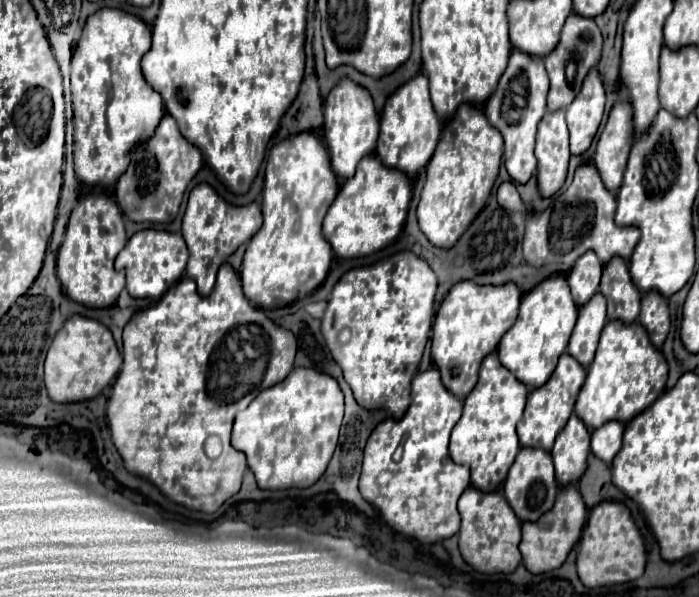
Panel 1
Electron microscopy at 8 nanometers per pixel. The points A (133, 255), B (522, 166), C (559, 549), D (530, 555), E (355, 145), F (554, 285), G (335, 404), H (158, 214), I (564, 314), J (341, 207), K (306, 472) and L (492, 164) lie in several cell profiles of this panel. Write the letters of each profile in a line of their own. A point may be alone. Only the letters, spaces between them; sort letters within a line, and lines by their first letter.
A
B
C D
E
F I
G K
H
J
L

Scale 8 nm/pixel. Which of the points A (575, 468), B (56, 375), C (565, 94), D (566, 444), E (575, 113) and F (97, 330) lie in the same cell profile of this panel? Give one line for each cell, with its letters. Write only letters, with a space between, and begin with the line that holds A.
A D
B F
C
E

